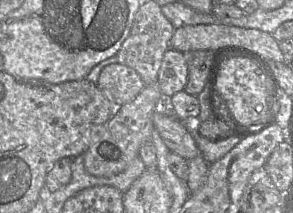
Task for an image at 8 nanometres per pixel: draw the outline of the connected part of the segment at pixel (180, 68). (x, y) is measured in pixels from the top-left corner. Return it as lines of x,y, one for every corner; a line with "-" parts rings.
168,49
163,57
158,74
158,85
163,95
172,97
184,91
188,82
188,64
185,53

